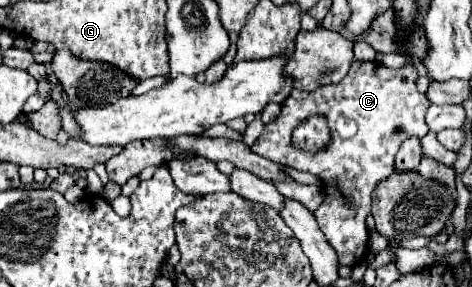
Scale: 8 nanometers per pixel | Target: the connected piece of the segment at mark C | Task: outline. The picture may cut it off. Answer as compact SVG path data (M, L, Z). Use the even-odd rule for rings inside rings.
M353 61L349 73L337 85L319 87L311 93L297 91L297 89L291 91L291 95L281 105L281 113L277 115L277 119L265 125L261 137L251 147L257 155L261 155L269 161L289 165L297 171L305 171L305 173L311 173L311 175L321 179L325 199L313 215L315 215L321 231L325 233L327 241L337 251L339 265L349 265L351 267L351 265L357 265L365 257L365 253L369 249L367 247L369 233L367 233L365 219L371 211L371 193L373 193L373 189L381 181L385 181L389 177L389 173L393 173L393 161L395 161L395 153L397 153L399 145L409 137L419 137L421 139L429 131L429 129L425 129L425 109L429 107L429 103L427 103L427 97L421 95L415 87L417 77L419 77L419 73L411 63L403 65L401 69L389 69L389 67L379 65L375 61ZM311 115L323 115L327 119L327 125L329 125L329 131L331 131L329 143L319 153L309 153L309 151L303 151L303 149L297 149L297 147L291 145L293 129Z

